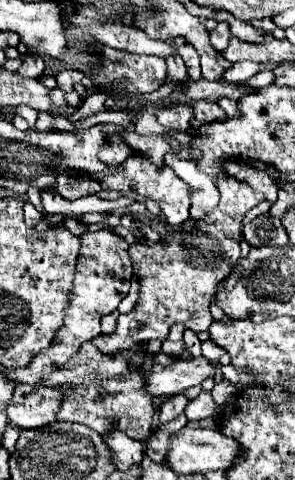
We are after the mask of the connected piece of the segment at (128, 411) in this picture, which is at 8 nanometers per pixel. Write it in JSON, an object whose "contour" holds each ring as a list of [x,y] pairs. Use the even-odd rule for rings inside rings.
{"contour":[[[84,342],[84,346],[80,346],[80,356],[76,358],[76,360],[80,360],[80,366],[74,366],[68,370],[68,366],[64,364],[64,366],[58,366],[56,370],[52,370],[42,380],[42,384],[62,390],[62,382],[64,382],[64,384],[74,384],[74,388],[78,390],[76,404],[60,406],[58,420],[84,424],[84,426],[96,430],[98,434],[104,434],[108,430],[108,422],[116,422],[116,426],[120,426],[120,430],[124,430],[124,434],[144,442],[152,434],[156,408],[154,408],[154,400],[142,390],[142,386],[144,386],[142,374],[136,370],[128,370],[130,356],[134,356],[140,348],[142,346],[136,344],[132,350],[126,350],[116,356],[106,356],[100,350],[96,350],[92,346],[92,342]]]}

